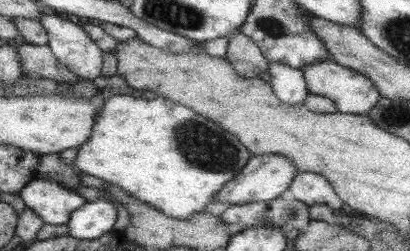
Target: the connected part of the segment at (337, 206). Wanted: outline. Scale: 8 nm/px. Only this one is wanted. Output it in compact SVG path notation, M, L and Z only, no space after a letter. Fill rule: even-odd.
M314 172L296 173L292 184L288 186L288 192L307 206L325 204L335 213L344 208L344 202L333 190L328 179Z

